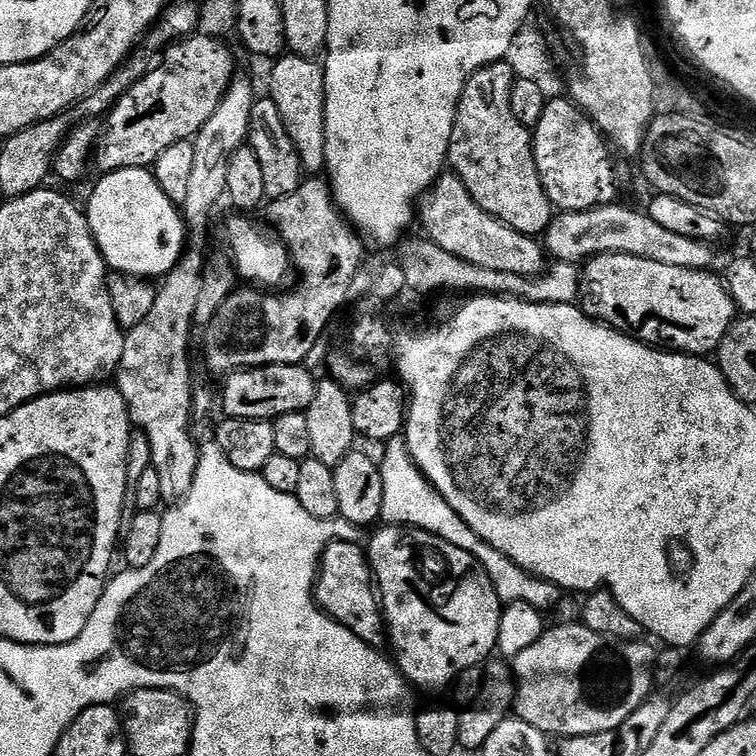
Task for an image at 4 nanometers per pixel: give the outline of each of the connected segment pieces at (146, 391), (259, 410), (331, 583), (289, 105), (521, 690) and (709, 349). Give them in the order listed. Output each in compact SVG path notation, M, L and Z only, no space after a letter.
M240 74L233 75L232 85L226 90L226 94L218 102L218 110L214 110L214 114L210 114L206 126L202 126L202 130L192 140L194 146L194 166L190 170L190 182L186 185L186 202L182 205L182 215L184 217L184 227L186 229L186 247L184 255L180 257L179 262L174 266L174 270L170 270L167 276L163 277L162 283L157 287L156 297L154 298L154 307L151 308L150 314L146 314L146 319L138 322L138 326L127 329L124 338L124 349L122 350L122 358L120 359L120 366L114 373L115 387L119 388L122 398L128 407L128 418L132 421L137 429L143 429L146 438L150 442L150 450L152 451L151 468L158 470L158 479L162 485L162 501L165 505L171 506L179 504L180 501L186 498L186 494L190 494L190 486L194 486L194 478L198 470L198 462L200 461L200 448L196 440L192 437L192 420L194 421L194 413L192 410L192 394L194 391L194 383L192 384L192 368L188 365L188 339L192 336L192 328L196 324L196 311L198 310L198 294L202 294L202 282L204 281L204 266L206 263L206 255L204 256L204 247L208 244L208 223L212 220L212 211L219 206L220 203L225 203L228 187L226 186L226 177L230 167L230 158L234 158L234 150L245 147L248 131L250 130L250 110L254 106L254 102L258 98L258 92L252 89L252 84L246 77Z
M271 364L261 368L244 368L223 381L225 417L251 420L276 420L282 414L307 412L314 402L317 377L303 364Z
M335 540L320 557L320 571L314 585L317 605L346 630L358 634L362 642L380 646L386 640L384 609L374 587L374 573L367 551L355 540Z
M285 54L275 61L272 73L268 76L267 95L278 106L282 113L282 122L286 126L286 134L290 134L290 142L294 142L294 150L298 150L298 158L302 158L302 166L309 177L316 178L327 169L326 162L326 82L324 69L315 59L307 60L301 56Z
M579 622L574 624L556 624L549 627L542 634L542 638L538 638L538 642L534 642L534 646L528 647L527 650L522 650L522 654L518 654L514 658L514 675L517 683L516 703L514 705L515 715L519 720L534 726L549 738L589 736L590 734L602 734L603 732L616 732L622 726L622 722L626 722L626 718L630 718L630 714L634 714L634 710L638 710L638 706L642 706L642 702L646 702L646 698L652 695L654 691L652 676L654 677L657 649L655 647L651 648L650 645L644 643L643 639L615 640L609 636L594 634L594 630L590 630Z
M621 252L594 256L583 265L580 277L579 307L589 316L605 323L625 336L633 337L642 344L661 350L675 350L689 356L703 357L715 353L722 338L738 318L736 303L730 298L728 287L715 271L703 268L665 266L663 262L650 262Z

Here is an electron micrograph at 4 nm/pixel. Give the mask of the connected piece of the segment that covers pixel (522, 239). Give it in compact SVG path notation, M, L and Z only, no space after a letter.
M454 174L441 175L440 179L428 189L418 208L419 223L424 223L423 235L433 240L446 254L454 254L454 258L462 258L474 266L482 266L482 270L498 270L502 274L522 274L523 276L541 276L546 271L546 248L539 239L522 234L510 226L503 224L498 218L486 214L474 198L470 198L470 190Z

